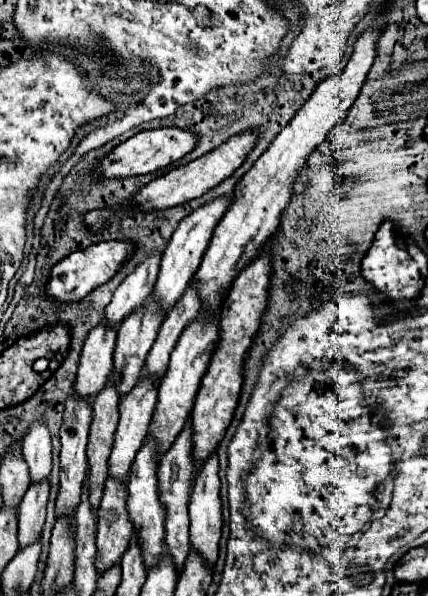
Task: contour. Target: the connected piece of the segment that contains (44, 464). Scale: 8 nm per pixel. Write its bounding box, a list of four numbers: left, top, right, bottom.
[22,422,52,482]

